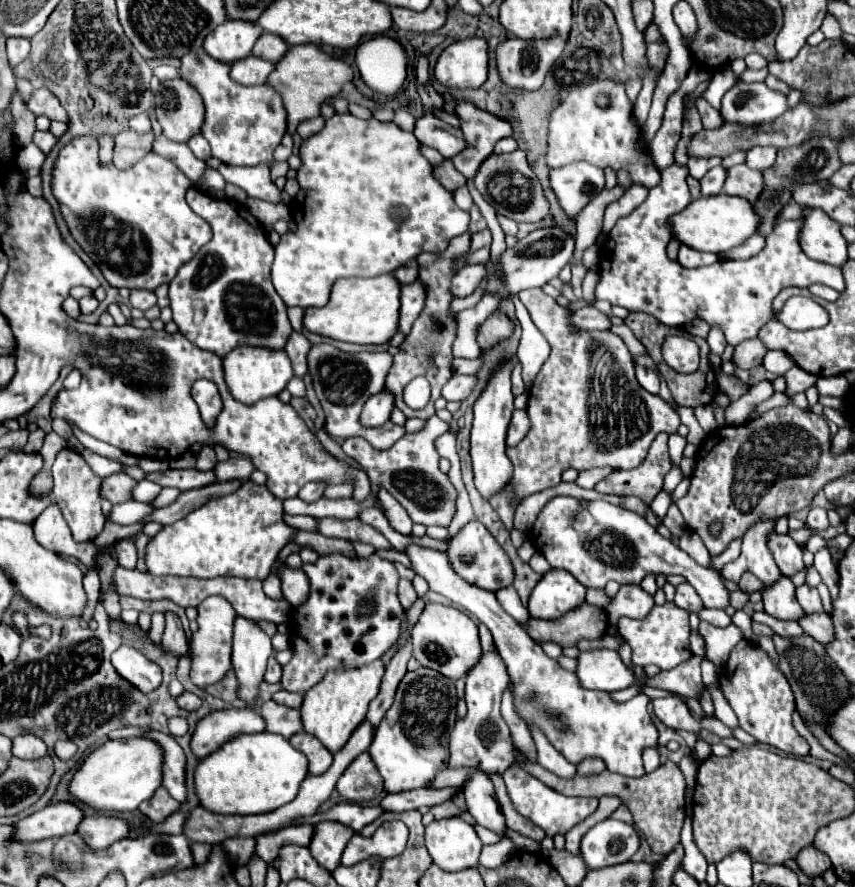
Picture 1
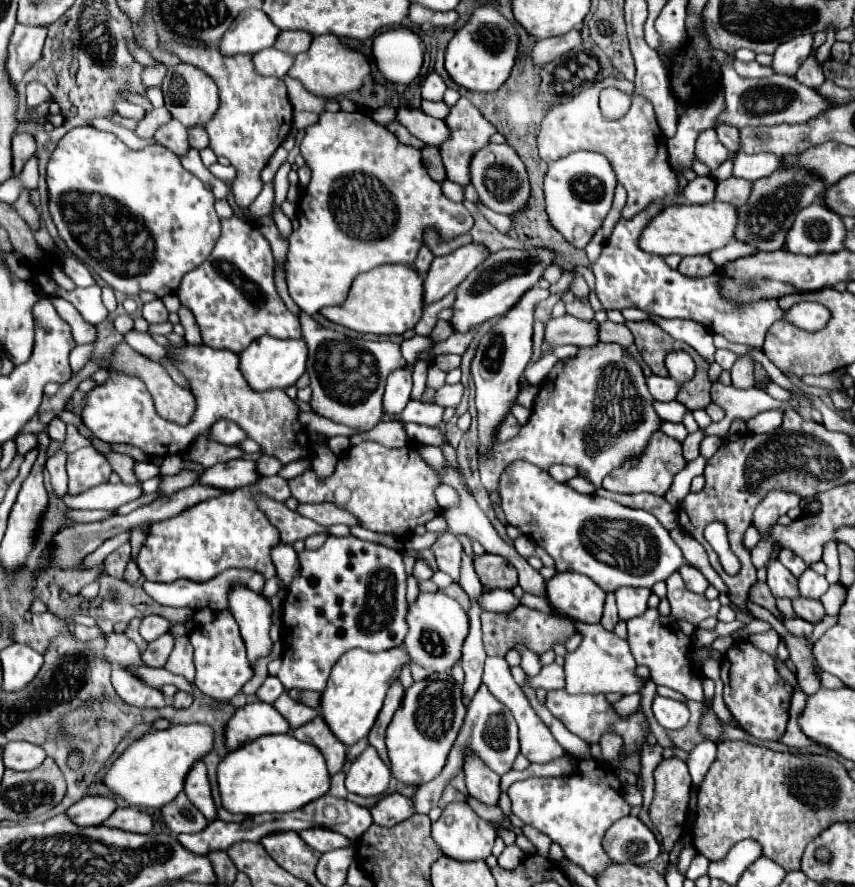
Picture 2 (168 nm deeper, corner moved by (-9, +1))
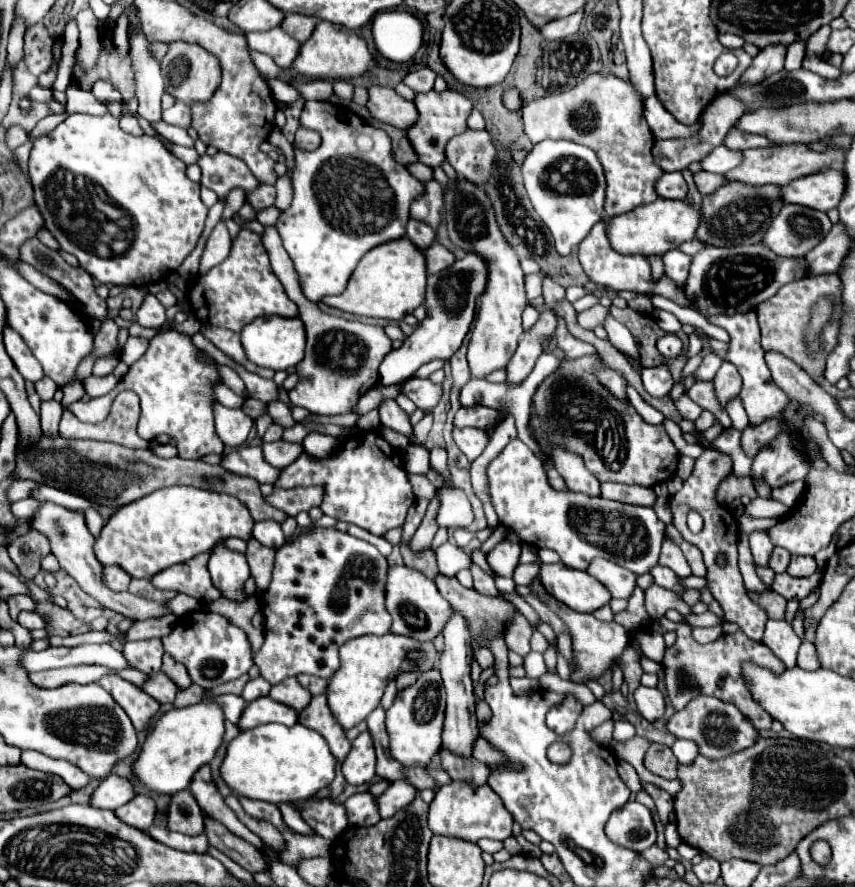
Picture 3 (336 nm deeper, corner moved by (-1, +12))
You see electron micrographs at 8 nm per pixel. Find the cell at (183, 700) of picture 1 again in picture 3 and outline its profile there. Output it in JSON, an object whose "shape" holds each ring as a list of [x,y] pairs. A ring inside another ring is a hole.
{"shape":[[[163,672],[149,676],[147,682],[141,686],[141,690],[161,704],[171,704],[175,700],[175,694],[177,694],[175,684]]]}

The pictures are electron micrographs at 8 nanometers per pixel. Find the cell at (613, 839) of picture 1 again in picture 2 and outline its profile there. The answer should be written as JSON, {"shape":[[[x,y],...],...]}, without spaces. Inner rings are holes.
{"shape":[[[631,815],[619,819],[607,829],[603,837],[603,849],[611,861],[633,865],[645,865],[661,851],[655,835]]]}

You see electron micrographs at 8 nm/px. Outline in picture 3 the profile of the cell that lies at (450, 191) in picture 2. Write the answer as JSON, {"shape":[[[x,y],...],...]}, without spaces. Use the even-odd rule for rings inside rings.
{"shape":[[[413,162],[413,164],[409,164],[407,170],[409,170],[417,180],[421,180],[421,182],[427,182],[427,180],[433,178],[433,170],[431,170],[429,166],[423,166],[421,162]]]}

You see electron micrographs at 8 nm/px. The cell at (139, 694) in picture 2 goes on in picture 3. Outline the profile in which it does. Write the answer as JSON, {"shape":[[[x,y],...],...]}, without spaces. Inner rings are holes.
{"shape":[[[107,676],[101,678],[99,682],[113,698],[115,702],[127,712],[127,716],[131,718],[133,726],[139,732],[145,732],[151,718],[159,712],[159,702],[155,702],[151,696],[143,694],[143,690],[139,690],[137,686],[133,686],[131,682],[119,678],[119,676]]]}

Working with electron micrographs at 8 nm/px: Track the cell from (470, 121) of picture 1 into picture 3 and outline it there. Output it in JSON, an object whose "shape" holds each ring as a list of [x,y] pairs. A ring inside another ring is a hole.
{"shape":[[[445,90],[445,92],[425,92],[425,94],[415,94],[415,100],[413,100],[415,108],[417,108],[417,122],[413,126],[409,126],[405,132],[407,132],[407,138],[419,158],[419,162],[427,164],[427,166],[439,166],[445,162],[445,156],[443,156],[443,150],[445,150],[445,144],[449,138],[453,138],[455,134],[461,134],[463,130],[467,130],[467,116],[471,112],[471,102],[455,92],[455,90]]]}

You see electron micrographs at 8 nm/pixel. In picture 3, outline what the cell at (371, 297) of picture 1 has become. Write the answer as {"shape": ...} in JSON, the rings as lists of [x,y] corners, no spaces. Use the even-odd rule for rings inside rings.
{"shape":[[[399,238],[379,244],[367,256],[363,256],[355,272],[351,274],[345,292],[339,296],[327,296],[323,298],[323,302],[343,312],[363,312],[359,316],[403,320],[405,314],[411,314],[419,304],[423,304],[425,280],[427,270],[423,252],[409,238]]]}

